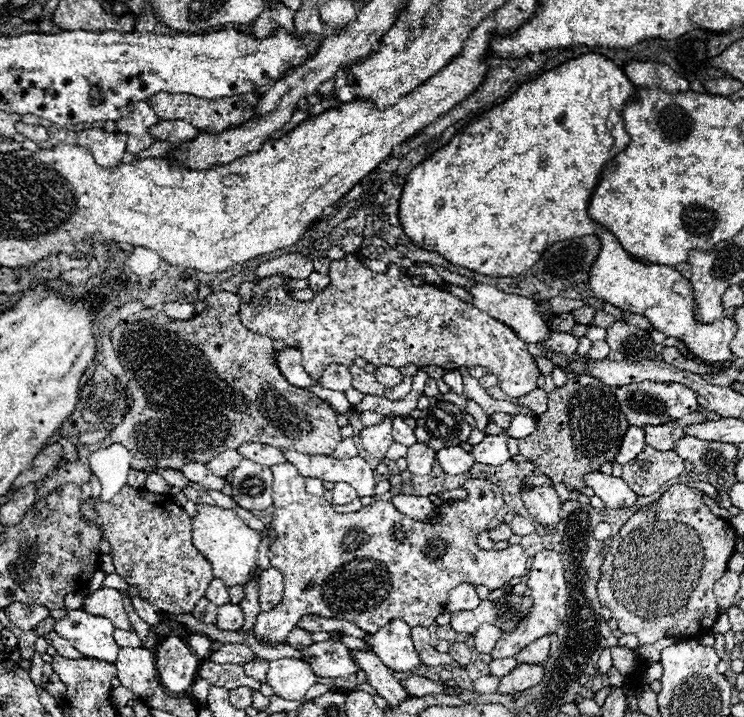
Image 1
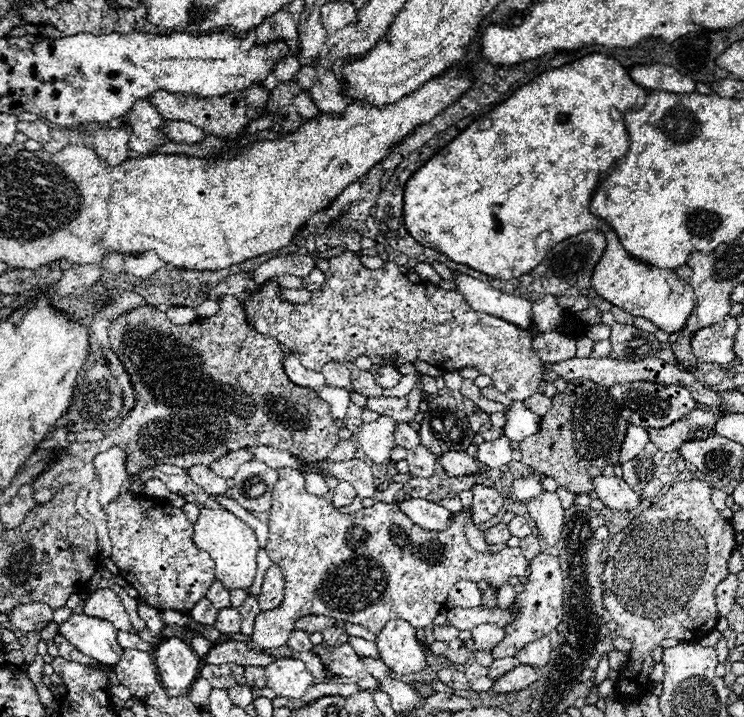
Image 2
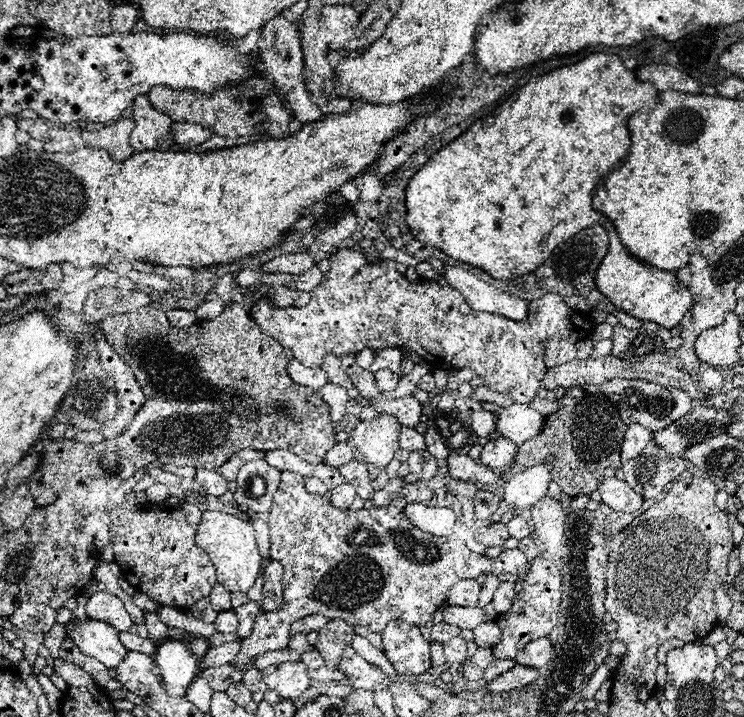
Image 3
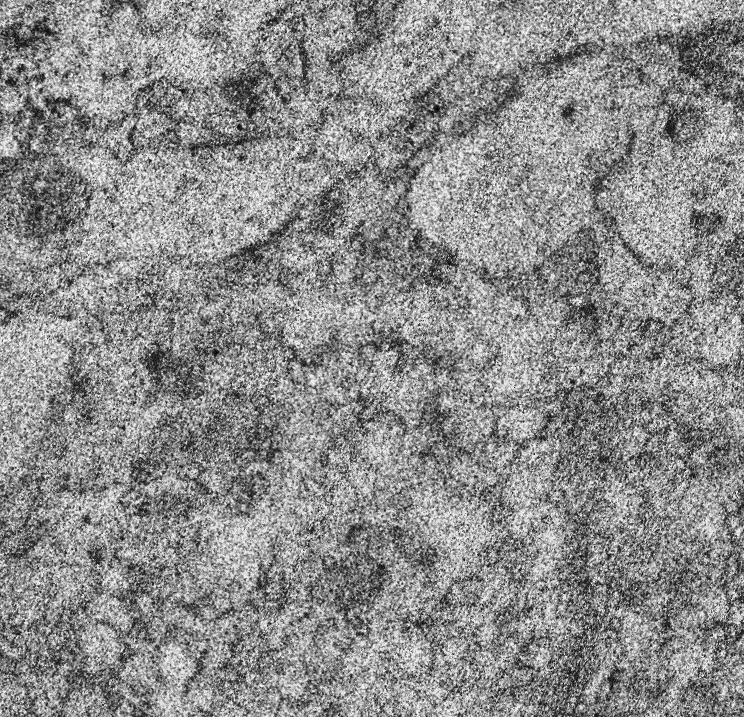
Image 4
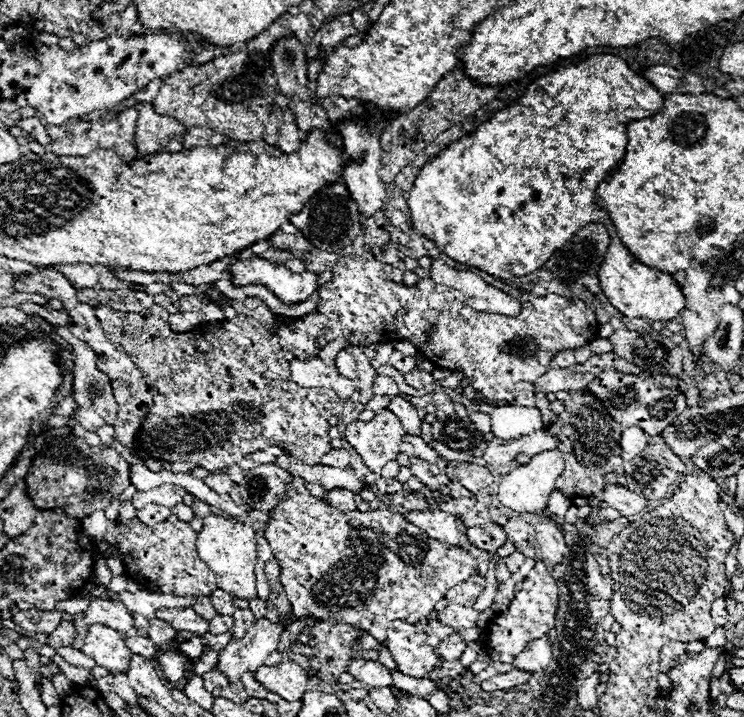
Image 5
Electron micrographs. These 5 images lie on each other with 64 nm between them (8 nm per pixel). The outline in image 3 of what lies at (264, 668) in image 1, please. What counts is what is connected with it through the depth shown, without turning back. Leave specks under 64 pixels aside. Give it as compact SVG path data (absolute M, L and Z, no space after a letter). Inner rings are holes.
M248 668L248 672L244 672L244 678L242 678L242 682L252 690L252 692L256 692L256 684L264 684L262 682L262 672L258 670L258 668Z

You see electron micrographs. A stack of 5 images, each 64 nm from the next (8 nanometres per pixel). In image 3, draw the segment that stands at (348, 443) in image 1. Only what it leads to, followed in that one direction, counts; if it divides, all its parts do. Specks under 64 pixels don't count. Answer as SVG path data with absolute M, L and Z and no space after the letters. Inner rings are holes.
M338 442L336 448L332 448L326 454L326 464L330 466L342 466L354 458L354 448L348 446L348 442Z

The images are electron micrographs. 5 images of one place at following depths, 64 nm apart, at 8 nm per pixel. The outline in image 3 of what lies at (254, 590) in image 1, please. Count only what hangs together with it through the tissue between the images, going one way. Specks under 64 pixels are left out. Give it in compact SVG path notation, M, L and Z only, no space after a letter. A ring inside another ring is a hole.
M244 602L242 606L238 606L236 610L236 618L238 618L238 640L242 640L242 638L246 638L246 636L250 636L250 632L252 632L252 626L254 626L254 620L256 620L256 616L262 612L260 610L260 606L256 604L256 602Z

